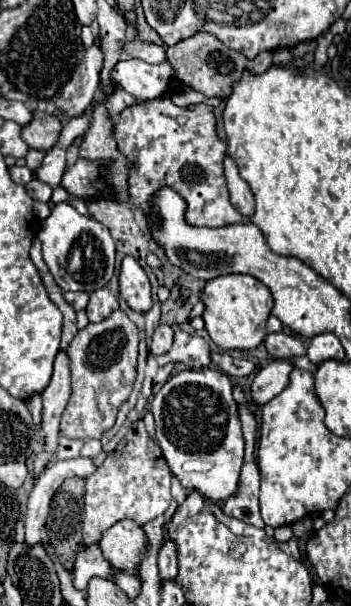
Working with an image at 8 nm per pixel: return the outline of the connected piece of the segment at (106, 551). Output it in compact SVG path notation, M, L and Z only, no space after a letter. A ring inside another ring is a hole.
M122 520L102 534L98 546L114 570L134 572L146 550L146 536L136 522Z

